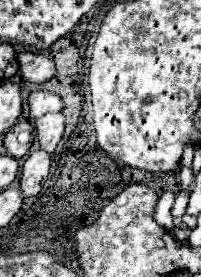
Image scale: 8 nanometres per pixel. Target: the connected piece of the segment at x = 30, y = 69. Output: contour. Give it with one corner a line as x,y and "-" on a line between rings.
30,51
18,53
16,61
20,65
22,79
28,83
44,83
44,81
52,79
56,73
54,61
44,55
38,55
38,53
30,53

